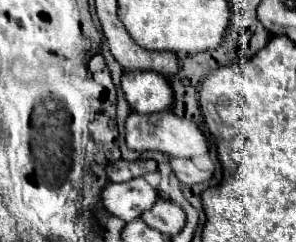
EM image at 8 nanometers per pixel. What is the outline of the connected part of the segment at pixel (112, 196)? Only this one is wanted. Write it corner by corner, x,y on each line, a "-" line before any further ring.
134,177
124,183
110,181
102,191
104,207
126,223
140,217
146,209
154,205
156,199
158,191
150,187
144,177

